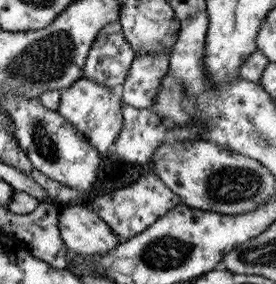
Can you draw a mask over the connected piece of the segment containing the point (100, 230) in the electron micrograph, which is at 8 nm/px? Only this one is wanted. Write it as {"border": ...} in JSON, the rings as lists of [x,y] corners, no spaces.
{"border":[[[83,206],[61,207],[57,230],[64,247],[80,255],[101,255],[122,243],[105,222]]]}

